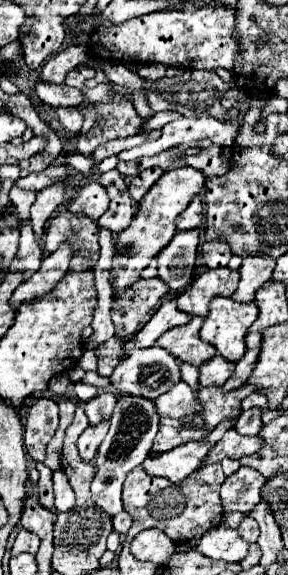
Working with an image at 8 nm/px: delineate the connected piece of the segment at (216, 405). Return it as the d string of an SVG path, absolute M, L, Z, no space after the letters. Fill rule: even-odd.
M244 384L242 388L236 388L234 392L222 392L222 386L200 388L198 398L204 404L202 416L206 420L206 428L216 428L220 420L238 416L242 412L238 404L242 402L242 398L250 396L254 390L256 390L254 384Z

